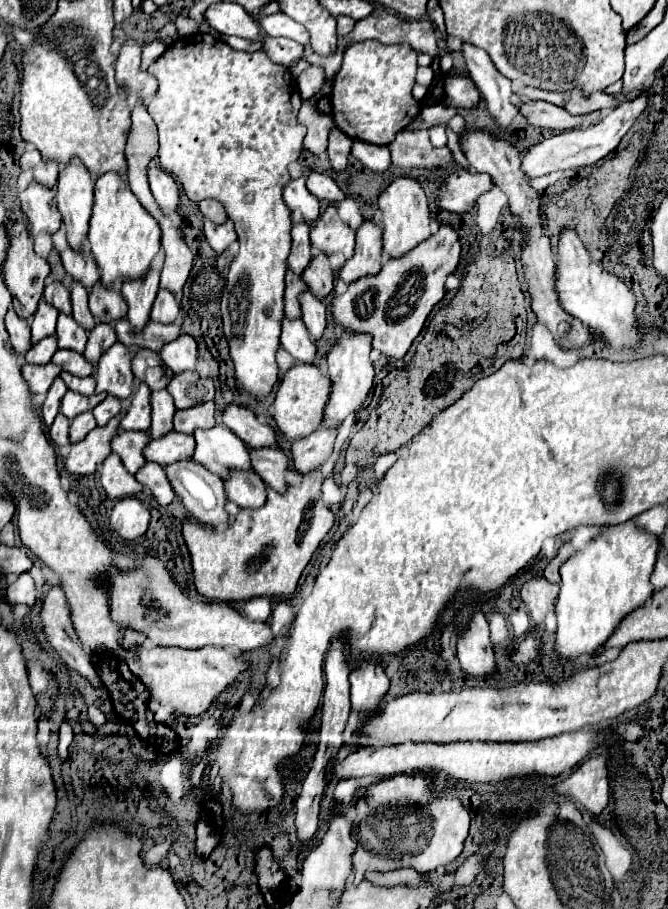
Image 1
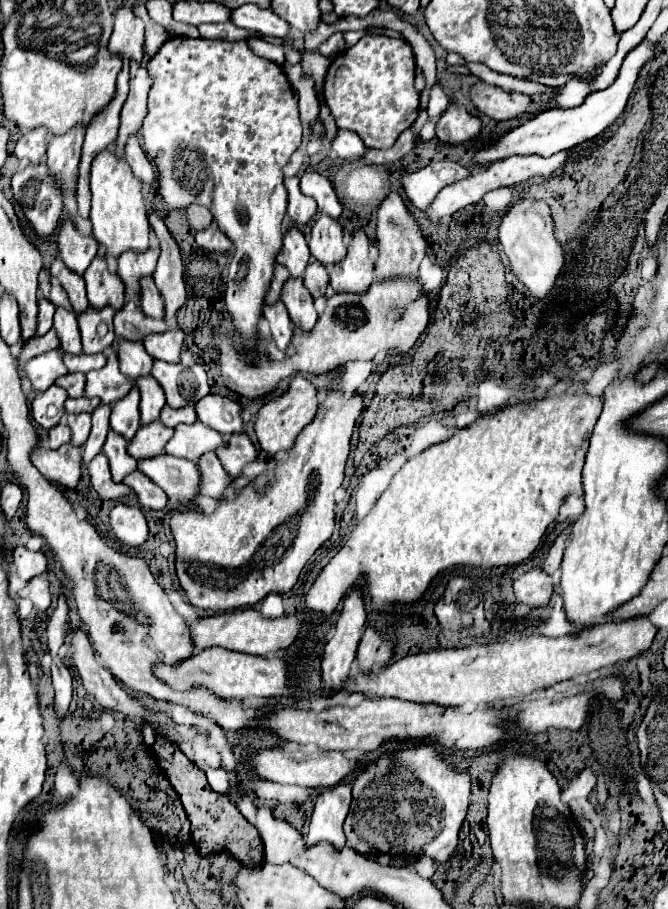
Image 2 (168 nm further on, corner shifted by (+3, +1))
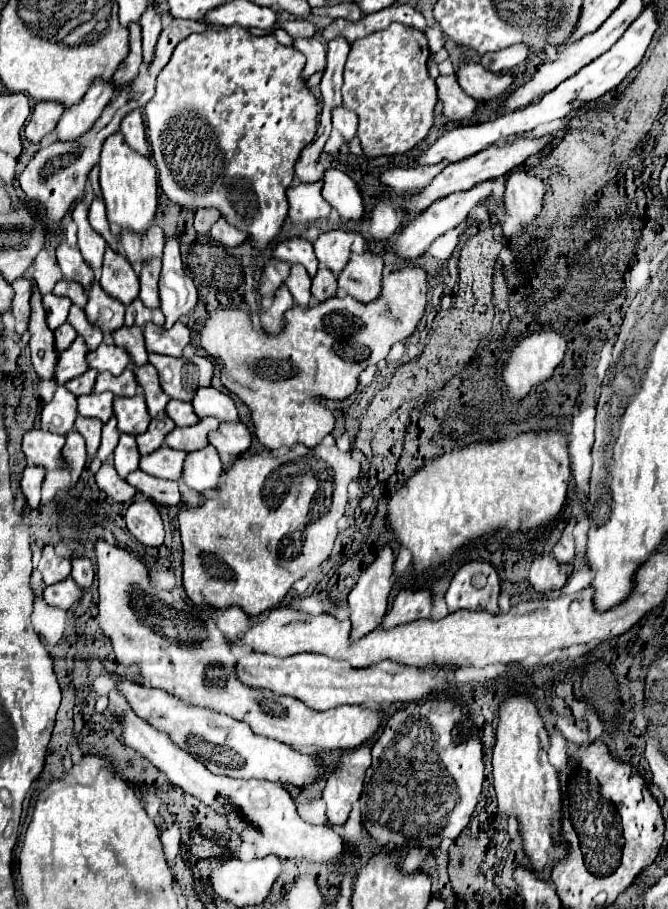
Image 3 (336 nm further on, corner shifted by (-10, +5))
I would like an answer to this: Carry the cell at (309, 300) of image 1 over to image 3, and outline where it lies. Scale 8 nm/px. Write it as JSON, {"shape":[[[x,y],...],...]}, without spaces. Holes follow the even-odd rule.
{"shape":[[[291,265],[291,273],[285,279],[285,287],[291,291],[295,303],[299,307],[309,307],[311,301],[311,277],[307,275],[305,267]]]}

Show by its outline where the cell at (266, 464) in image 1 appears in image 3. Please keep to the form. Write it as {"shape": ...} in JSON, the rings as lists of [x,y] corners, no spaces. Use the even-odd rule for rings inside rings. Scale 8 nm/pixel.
{"shape":[[[241,421],[221,423],[221,427],[217,427],[213,435],[209,435],[209,445],[213,445],[219,455],[239,457],[243,451],[249,449],[251,433]]]}

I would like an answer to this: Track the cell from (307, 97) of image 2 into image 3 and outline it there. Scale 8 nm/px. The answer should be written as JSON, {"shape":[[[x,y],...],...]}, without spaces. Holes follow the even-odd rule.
{"shape":[[[297,37],[297,39],[293,39],[293,47],[307,57],[307,65],[303,69],[303,77],[305,79],[309,79],[315,71],[323,71],[325,69],[327,49],[325,49],[325,45],[321,41]]]}

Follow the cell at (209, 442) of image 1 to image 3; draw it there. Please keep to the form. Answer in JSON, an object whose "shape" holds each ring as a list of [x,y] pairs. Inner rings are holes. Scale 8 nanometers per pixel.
{"shape":[[[205,417],[199,419],[195,425],[189,427],[175,427],[167,437],[165,437],[165,445],[171,449],[181,449],[181,451],[197,451],[201,447],[207,445],[207,433],[219,427],[219,419],[213,417]]]}

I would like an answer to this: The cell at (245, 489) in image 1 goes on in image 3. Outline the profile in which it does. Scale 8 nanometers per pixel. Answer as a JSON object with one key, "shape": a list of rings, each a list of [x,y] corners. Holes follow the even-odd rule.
{"shape":[[[211,445],[203,447],[201,451],[187,453],[181,479],[189,489],[197,493],[215,489],[221,475],[223,475],[223,465],[217,451]]]}

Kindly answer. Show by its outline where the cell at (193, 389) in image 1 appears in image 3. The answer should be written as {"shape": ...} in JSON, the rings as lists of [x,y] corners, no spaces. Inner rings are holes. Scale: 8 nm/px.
{"shape":[[[149,353],[149,363],[157,369],[161,389],[171,399],[191,401],[199,387],[209,387],[209,383],[211,383],[213,365],[205,357],[175,359],[175,357],[167,357],[167,355]]]}

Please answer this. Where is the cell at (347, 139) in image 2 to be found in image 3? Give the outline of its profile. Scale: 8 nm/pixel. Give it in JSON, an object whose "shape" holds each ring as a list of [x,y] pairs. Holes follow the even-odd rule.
{"shape":[[[343,105],[333,109],[331,121],[333,121],[333,129],[337,129],[345,137],[345,141],[349,141],[351,137],[357,135],[357,115],[353,111],[345,109]]]}

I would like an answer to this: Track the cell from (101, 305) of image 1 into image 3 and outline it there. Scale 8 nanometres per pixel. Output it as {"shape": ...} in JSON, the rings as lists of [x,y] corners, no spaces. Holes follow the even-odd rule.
{"shape":[[[111,247],[105,251],[101,287],[123,305],[135,301],[139,297],[139,277],[135,275],[127,257],[115,253]]]}

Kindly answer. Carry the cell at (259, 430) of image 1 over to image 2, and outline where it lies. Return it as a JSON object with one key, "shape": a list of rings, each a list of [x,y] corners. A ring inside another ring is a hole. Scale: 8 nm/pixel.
{"shape":[[[206,395],[196,403],[198,419],[204,425],[220,431],[222,435],[244,433],[244,421],[240,411],[242,407],[238,401],[230,401],[228,397],[220,395]]]}

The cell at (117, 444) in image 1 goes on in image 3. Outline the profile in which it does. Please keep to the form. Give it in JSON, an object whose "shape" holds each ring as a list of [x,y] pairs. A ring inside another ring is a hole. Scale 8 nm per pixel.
{"shape":[[[121,433],[119,445],[115,447],[115,453],[113,453],[113,467],[115,467],[115,471],[119,473],[121,479],[125,479],[129,473],[137,471],[139,457],[141,455],[137,451],[135,437],[127,435],[127,433]]]}

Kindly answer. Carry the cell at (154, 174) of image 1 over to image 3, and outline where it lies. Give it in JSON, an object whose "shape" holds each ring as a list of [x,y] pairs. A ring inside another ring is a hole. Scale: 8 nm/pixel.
{"shape":[[[139,109],[125,115],[125,119],[121,121],[121,133],[135,151],[139,151],[145,157],[149,155],[149,147],[147,147],[147,139],[145,139],[145,125],[143,125],[143,117],[141,117]]]}

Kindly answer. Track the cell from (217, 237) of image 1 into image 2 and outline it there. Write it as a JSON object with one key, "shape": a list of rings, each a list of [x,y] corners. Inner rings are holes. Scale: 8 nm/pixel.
{"shape":[[[214,221],[210,227],[196,233],[196,243],[204,251],[220,251],[220,253],[224,253],[232,247],[232,241],[218,229],[218,225]]]}

